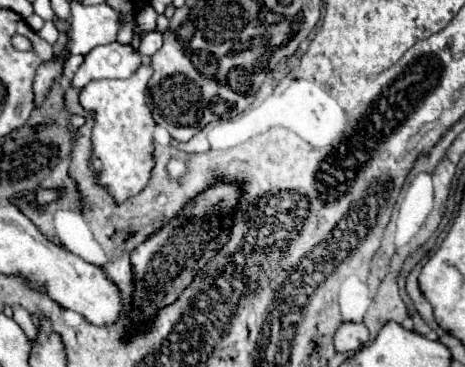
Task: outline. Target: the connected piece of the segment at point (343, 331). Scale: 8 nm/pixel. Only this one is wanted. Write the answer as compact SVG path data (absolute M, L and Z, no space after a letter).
M342 323L334 335L336 351L358 351L368 341L364 323Z

